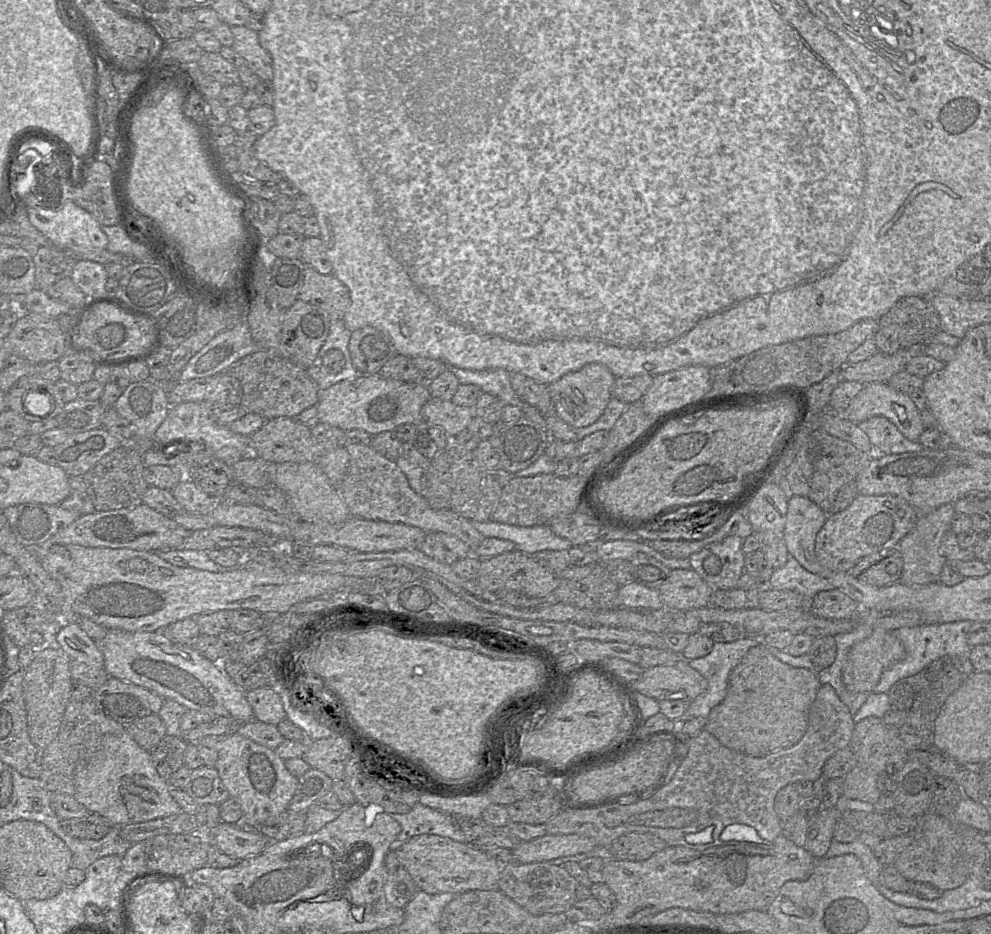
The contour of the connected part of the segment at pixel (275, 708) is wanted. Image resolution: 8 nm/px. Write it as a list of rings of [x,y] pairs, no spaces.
[[[276,686],[246,690],[245,694],[253,709],[253,720],[277,726],[286,719],[281,699],[276,692]]]

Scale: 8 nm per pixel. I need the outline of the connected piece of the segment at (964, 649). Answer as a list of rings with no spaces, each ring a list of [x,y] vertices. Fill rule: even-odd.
[[[963,620],[943,624],[921,625],[918,627],[901,627],[893,631],[905,647],[905,657],[885,670],[876,685],[874,692],[887,693],[898,680],[915,675],[932,661],[945,655],[968,657],[971,648],[967,634],[973,622]]]

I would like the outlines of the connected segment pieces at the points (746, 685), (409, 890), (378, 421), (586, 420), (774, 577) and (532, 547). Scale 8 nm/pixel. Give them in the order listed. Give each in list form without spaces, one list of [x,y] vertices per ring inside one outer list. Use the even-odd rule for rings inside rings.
[[[760,643],[750,648],[741,658],[739,663],[731,670],[728,677],[728,687],[726,695],[722,702],[712,708],[712,710],[710,711],[708,717],[706,718],[706,725],[704,729],[711,733],[725,747],[753,757],[765,756],[775,751],[791,747],[799,742],[799,740],[803,737],[807,730],[809,710],[815,700],[820,685],[821,684],[817,678],[816,670],[792,667],[786,663],[783,663],[770,653],[768,647],[764,643]]]
[[[394,849],[386,854],[385,867],[387,869],[387,880],[384,885],[386,900],[394,907],[405,908],[415,896],[418,888],[399,861]]]
[[[379,374],[363,375],[357,379],[342,380],[319,392],[316,404],[318,421],[345,432],[361,429],[374,436],[381,432],[394,431],[405,423],[421,423],[422,407],[430,398],[426,382],[406,383],[383,378]]]
[[[589,363],[581,369],[569,372],[549,384],[555,415],[574,428],[587,427],[595,423],[604,413],[612,397],[612,387],[616,377],[600,363]]]
[[[791,555],[788,556],[787,562],[785,563],[784,566],[774,569],[770,578],[768,579],[768,581],[766,582],[766,587],[775,589],[775,590],[791,590],[791,591],[795,591],[798,594],[800,594],[801,596],[803,596],[806,600],[807,600],[807,608],[808,608],[808,602],[819,592],[821,591],[827,591],[827,590],[831,590],[834,589],[833,584],[828,581],[827,579],[813,574],[809,571],[807,571],[806,569],[804,569],[799,562]]]
[[[492,519],[472,523],[484,538],[509,540],[515,544],[516,550],[532,556],[543,550],[568,551],[573,546],[568,539],[557,536],[549,525],[517,526]]]

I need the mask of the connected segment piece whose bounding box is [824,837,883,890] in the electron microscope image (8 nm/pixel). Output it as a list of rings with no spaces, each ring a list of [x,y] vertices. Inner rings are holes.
[[[859,837],[850,843],[841,843],[833,838],[824,858],[845,854],[857,856],[862,863],[866,877],[877,887],[877,890],[878,886],[882,886],[879,884],[879,876],[883,865],[875,856],[872,848],[863,843]]]

